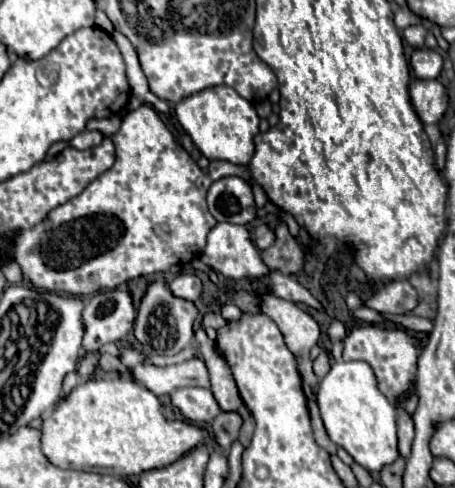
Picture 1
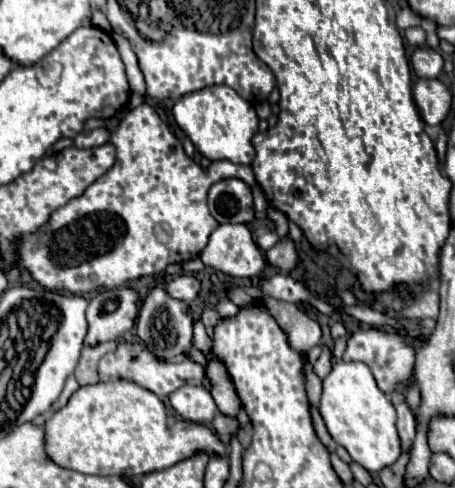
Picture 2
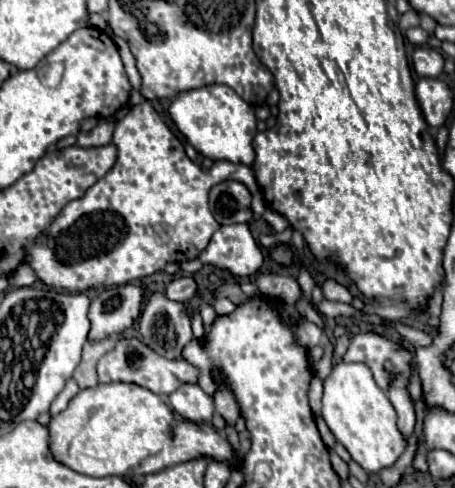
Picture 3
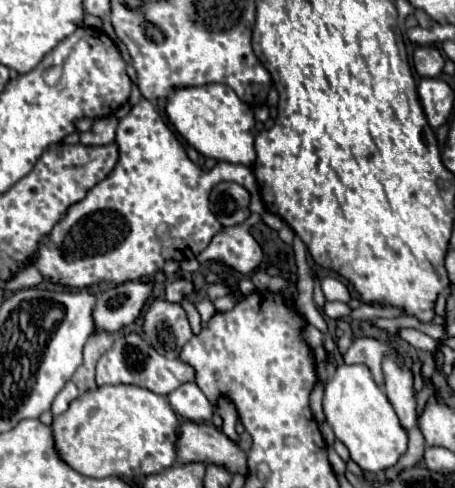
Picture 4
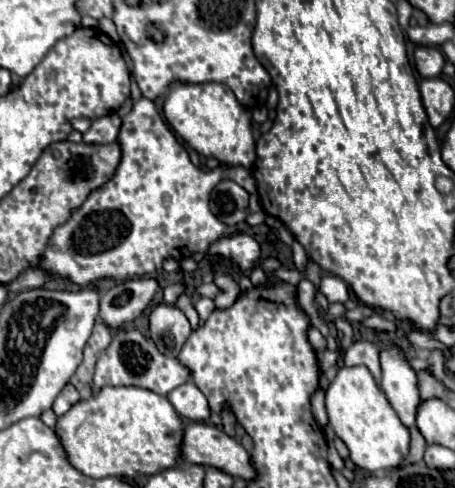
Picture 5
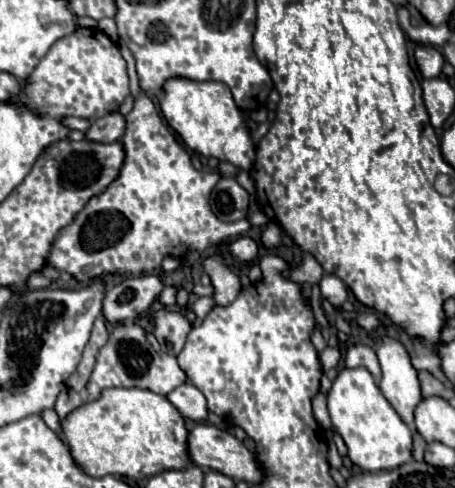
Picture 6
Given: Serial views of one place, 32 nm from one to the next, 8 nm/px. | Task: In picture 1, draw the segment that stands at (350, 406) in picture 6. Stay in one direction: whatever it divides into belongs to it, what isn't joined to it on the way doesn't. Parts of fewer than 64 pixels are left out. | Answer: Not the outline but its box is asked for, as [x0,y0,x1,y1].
[316,362,398,472]

